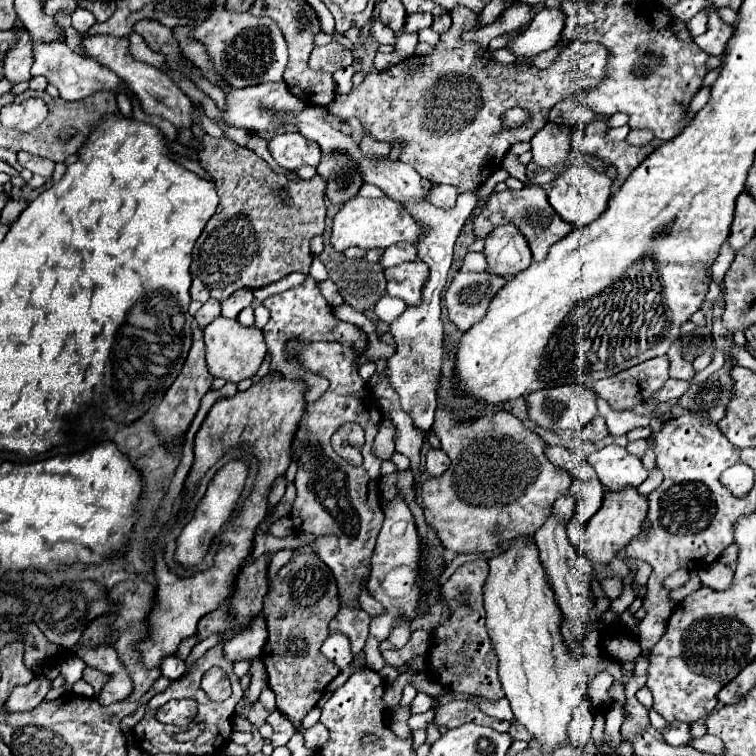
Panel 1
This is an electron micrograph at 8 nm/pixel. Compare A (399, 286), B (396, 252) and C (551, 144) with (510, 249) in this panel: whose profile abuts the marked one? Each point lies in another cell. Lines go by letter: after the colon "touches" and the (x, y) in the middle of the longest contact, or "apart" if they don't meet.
A: apart
B: apart
C: apart

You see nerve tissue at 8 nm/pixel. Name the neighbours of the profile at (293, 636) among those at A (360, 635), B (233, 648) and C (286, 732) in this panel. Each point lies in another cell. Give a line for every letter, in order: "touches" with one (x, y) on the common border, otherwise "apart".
A: touches (334, 618)
B: touches (267, 633)
C: touches (287, 717)

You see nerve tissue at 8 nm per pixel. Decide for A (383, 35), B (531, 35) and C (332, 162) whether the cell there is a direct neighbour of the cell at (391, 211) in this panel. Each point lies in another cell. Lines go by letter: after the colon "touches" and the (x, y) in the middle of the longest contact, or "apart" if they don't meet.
A: apart
B: apart
C: touches (349, 199)

